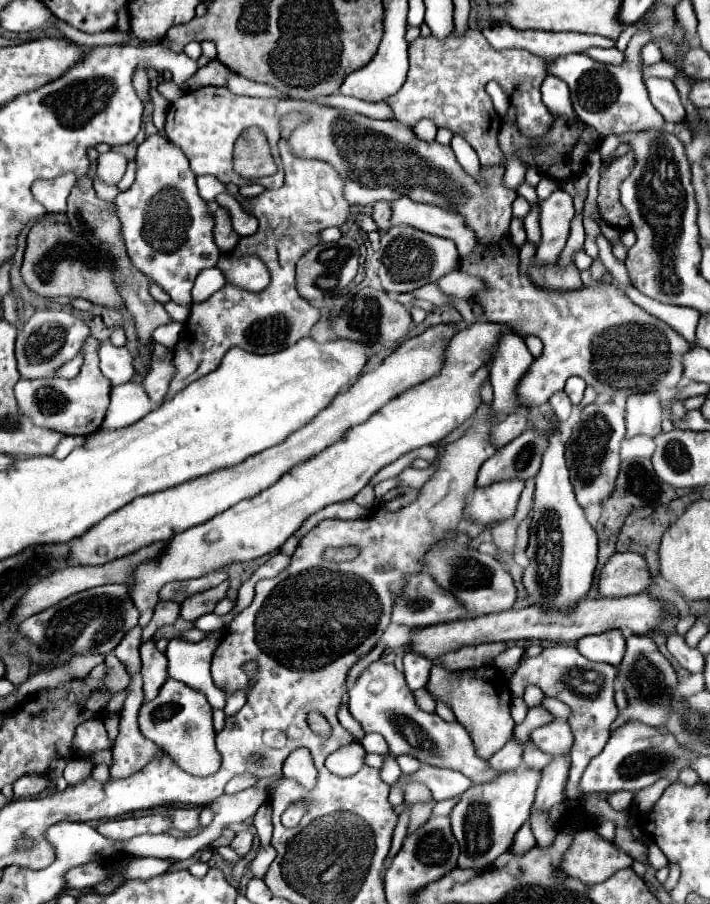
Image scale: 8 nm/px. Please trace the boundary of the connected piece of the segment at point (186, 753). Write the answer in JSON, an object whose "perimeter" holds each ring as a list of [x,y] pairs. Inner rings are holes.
{"perimeter":[[[173,683],[173,691],[159,691],[159,695],[143,703],[138,713],[138,727],[141,733],[159,745],[175,763],[191,775],[211,775],[219,769],[219,753],[215,749],[215,729],[211,721],[211,705],[205,695],[183,685]]]}

